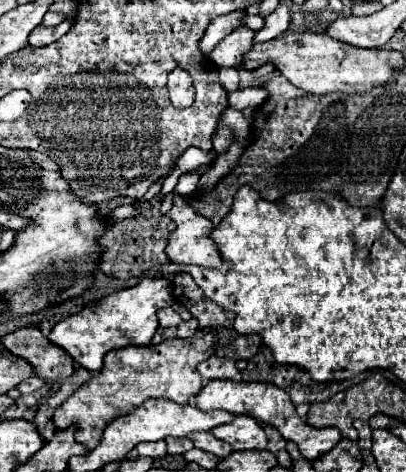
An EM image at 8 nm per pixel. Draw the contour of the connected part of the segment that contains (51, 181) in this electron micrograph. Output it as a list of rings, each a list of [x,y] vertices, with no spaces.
[[[44,171],[42,175],[42,185],[48,189],[48,191],[70,191],[70,185],[68,181],[56,173],[56,171]]]

